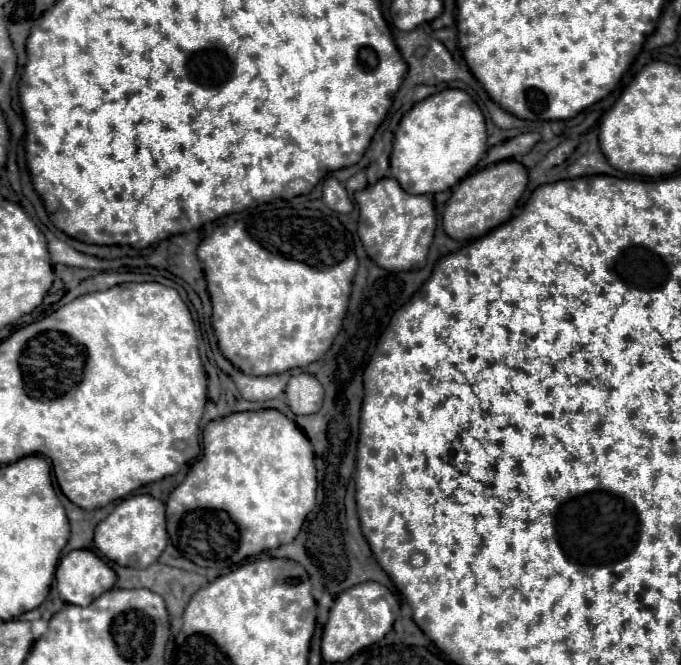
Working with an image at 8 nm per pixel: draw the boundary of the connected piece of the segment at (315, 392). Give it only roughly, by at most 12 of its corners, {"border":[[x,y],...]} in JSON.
{"border":[[294,374],[286,400],[294,414],[316,414],[324,390],[312,374]]}

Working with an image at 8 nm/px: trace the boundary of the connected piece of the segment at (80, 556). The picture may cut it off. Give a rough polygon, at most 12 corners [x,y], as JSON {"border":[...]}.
{"border":[[90,550],[56,570],[66,604],[88,606],[110,590],[114,570]]}

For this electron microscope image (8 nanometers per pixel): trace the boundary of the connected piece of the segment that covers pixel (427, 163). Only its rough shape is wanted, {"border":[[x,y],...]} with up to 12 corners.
{"border":[[468,92],[398,124],[390,174],[408,194],[456,186],[486,152]]}

